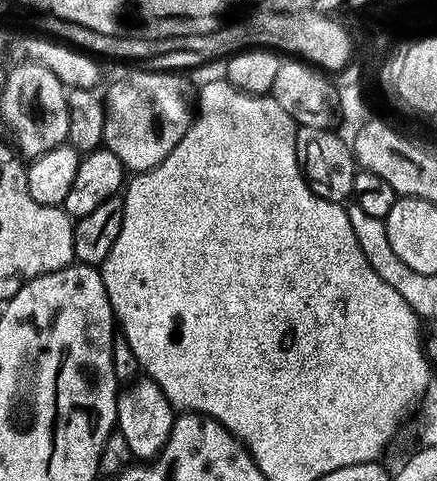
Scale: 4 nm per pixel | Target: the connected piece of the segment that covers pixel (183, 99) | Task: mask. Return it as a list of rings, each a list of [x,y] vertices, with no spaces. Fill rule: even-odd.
[[[131,72],[128,76],[123,76],[108,92],[105,92],[105,134],[103,135],[102,147],[108,148],[113,154],[117,154],[117,158],[122,162],[124,169],[128,173],[148,172],[153,166],[157,166],[169,154],[169,150],[173,150],[173,146],[177,146],[177,142],[181,142],[181,138],[185,138],[185,130],[189,130],[193,119],[193,105],[196,103],[197,96],[193,91],[193,85],[186,75],[178,76],[175,72]]]

